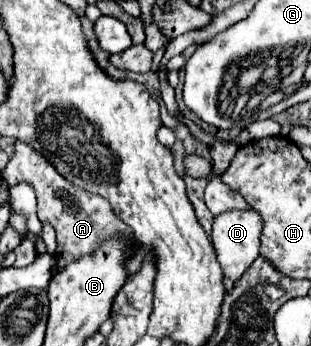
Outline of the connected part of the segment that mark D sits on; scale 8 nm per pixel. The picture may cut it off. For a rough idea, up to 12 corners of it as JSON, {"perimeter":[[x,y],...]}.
{"perimeter":[[261,214],[215,216],[213,246],[227,278],[259,256]]}

